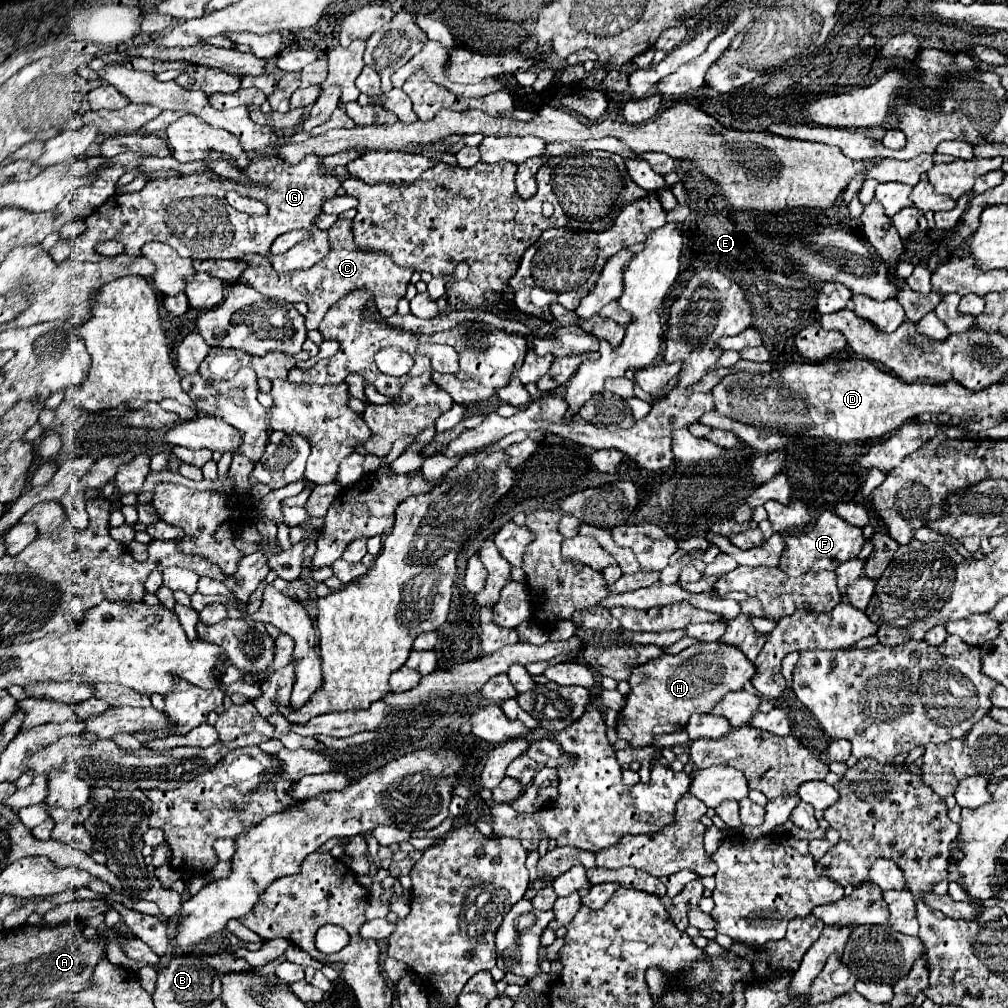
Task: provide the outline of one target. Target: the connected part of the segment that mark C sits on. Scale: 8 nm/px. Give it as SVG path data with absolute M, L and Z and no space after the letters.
M338 221L330 231L334 231L334 249L330 249L324 259L320 259L312 269L292 271L292 273L276 273L268 267L266 259L260 255L246 255L246 269L240 275L240 281L254 287L258 293L270 299L282 299L288 303L304 302L309 311L305 316L305 327L308 331L318 329L320 321L328 309L344 297L352 289L370 289L376 295L376 305L384 317L396 313L398 301L406 295L406 287L412 277L412 267L396 265L388 255L380 251L362 251L356 247L352 237L352 221Z

